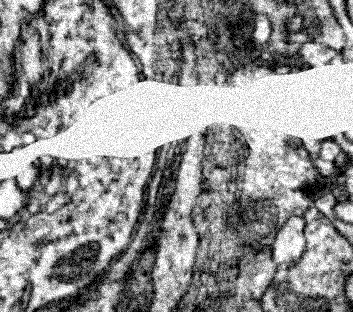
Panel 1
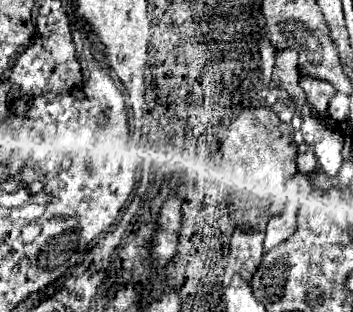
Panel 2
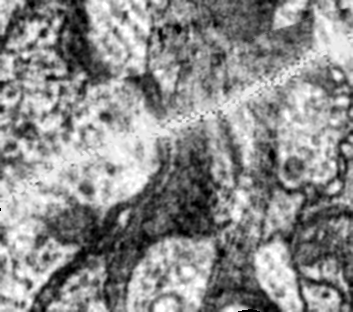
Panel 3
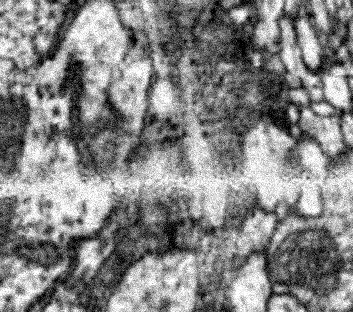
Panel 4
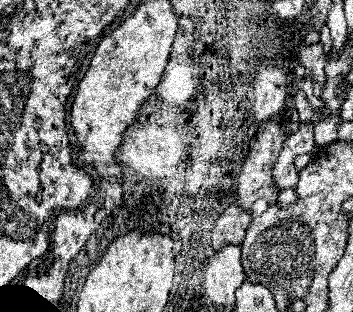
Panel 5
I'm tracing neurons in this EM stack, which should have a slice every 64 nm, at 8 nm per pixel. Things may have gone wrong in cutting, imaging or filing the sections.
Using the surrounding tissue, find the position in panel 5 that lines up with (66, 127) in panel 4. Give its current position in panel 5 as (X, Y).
(64, 105)

